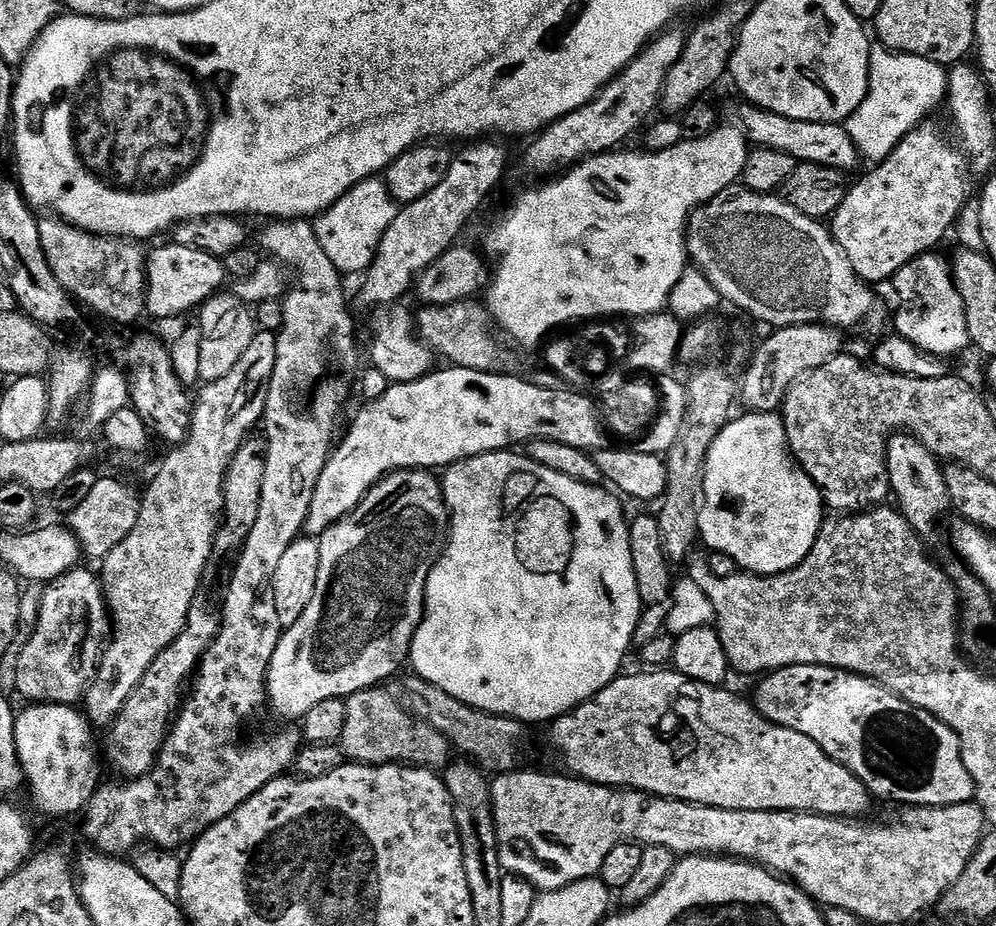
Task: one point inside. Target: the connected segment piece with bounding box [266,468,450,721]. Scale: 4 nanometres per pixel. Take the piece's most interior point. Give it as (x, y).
(357, 632)

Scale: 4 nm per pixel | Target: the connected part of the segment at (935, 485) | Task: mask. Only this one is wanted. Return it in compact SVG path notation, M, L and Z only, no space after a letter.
M906 432L891 436L886 446L884 470L891 495L896 496L898 510L906 522L915 530L917 536L927 538L936 528L936 523L950 512L950 501L946 490L946 480L942 464L932 455L918 438Z

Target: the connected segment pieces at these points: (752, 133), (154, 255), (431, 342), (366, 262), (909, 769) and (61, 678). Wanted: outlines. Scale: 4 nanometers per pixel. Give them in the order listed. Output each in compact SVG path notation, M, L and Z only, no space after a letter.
M744 106L738 124L755 147L782 150L782 154L790 154L801 164L821 164L848 174L851 173L850 170L855 166L856 160L858 161L856 143L850 138L843 123L806 122L786 118L782 114L765 112L764 109L755 106Z
M165 242L161 248L149 251L146 256L146 267L148 269L148 294L146 297L146 312L156 320L172 320L191 308L197 309L210 297L217 295L226 281L223 259L214 254L206 254L206 250L194 250L190 246L178 246L171 242Z
M479 299L459 300L453 304L429 304L415 313L416 335L437 357L445 356L449 365L479 372L503 373L504 352L496 341L494 321Z
M369 178L354 186L342 198L338 198L334 206L315 217L316 237L318 242L322 242L322 250L326 250L330 262L334 262L341 274L363 274L374 262L382 234L390 230L390 222L394 222L397 211L396 199L390 194L383 179Z
M795 664L794 666L777 668L775 672L767 673L761 680L764 681L757 686L756 700L754 699L756 711L762 713L770 723L790 730L798 730L798 734L806 734L806 738L818 742L818 746L822 746L822 750L827 756L834 758L839 764L850 769L868 787L869 793L873 797L879 798L881 796L884 800L893 800L894 803L900 804L899 806L918 808L945 808L955 804L973 803L976 787L962 762L962 750L958 742L958 734L954 734L954 730L950 726L946 726L938 718L934 718L929 712L923 712L921 708L915 708L910 702L896 696L889 688L884 688L874 680L867 680L864 676L855 676L853 672L843 672L840 668L831 668L821 664Z
M77 566L64 576L43 585L40 593L40 609L37 610L36 629L30 642L18 656L16 667L15 691L25 696L25 701L33 704L71 704L79 705L84 693L92 685L96 671L100 668L100 657L110 639L110 613L104 599L104 585L101 577L96 576L85 566Z

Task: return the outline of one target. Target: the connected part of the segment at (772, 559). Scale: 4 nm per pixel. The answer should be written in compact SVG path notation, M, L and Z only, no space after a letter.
M745 411L743 415L729 419L708 451L702 499L698 504L699 539L705 549L730 554L737 569L753 576L777 576L798 567L810 554L820 527L826 522L826 505L816 483L794 462L783 419L776 412Z

